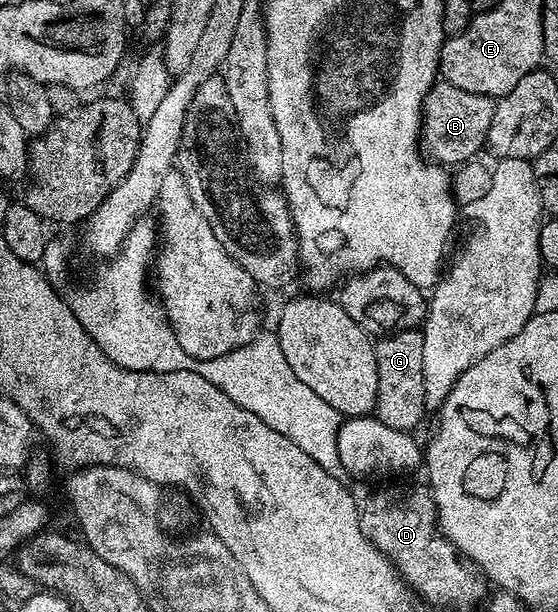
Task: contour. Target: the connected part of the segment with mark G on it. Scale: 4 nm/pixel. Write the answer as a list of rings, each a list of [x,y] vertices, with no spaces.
[[[403,330],[387,334],[375,343],[376,354],[376,406],[373,415],[386,426],[394,430],[413,433],[414,427],[422,420],[422,415],[428,412],[426,395],[424,394],[424,338],[421,331]]]

